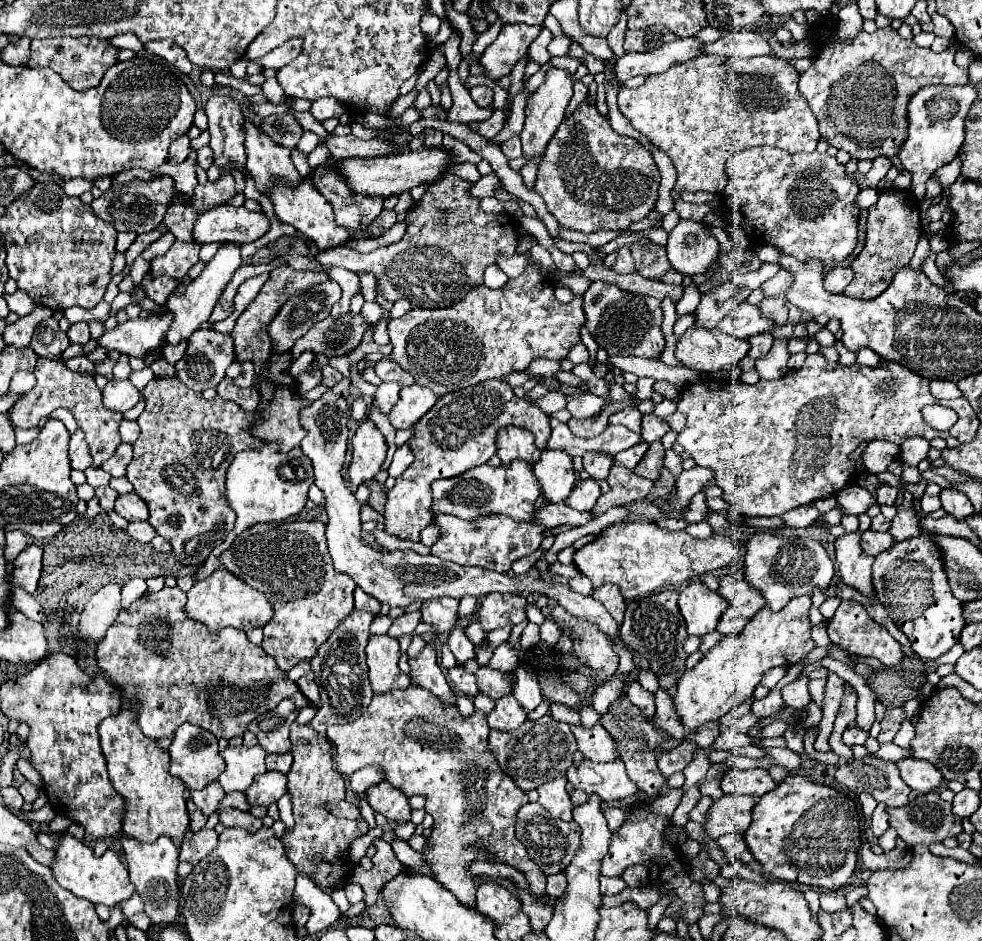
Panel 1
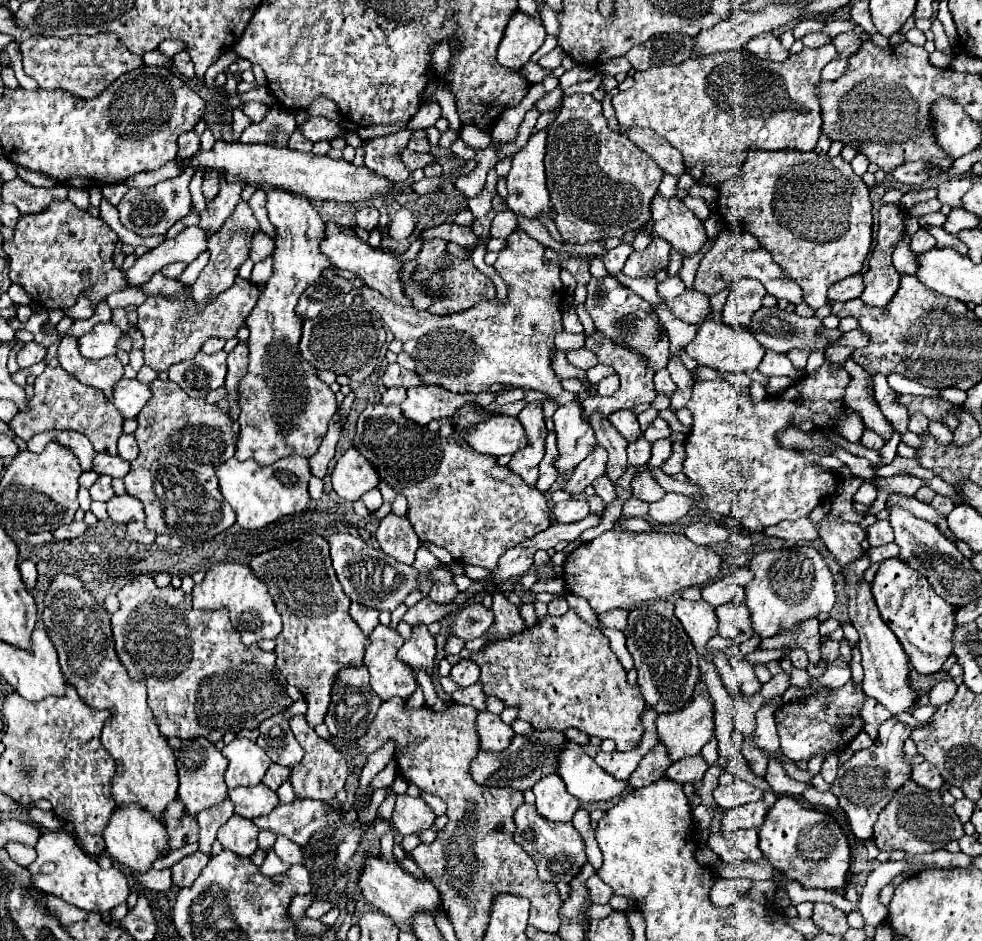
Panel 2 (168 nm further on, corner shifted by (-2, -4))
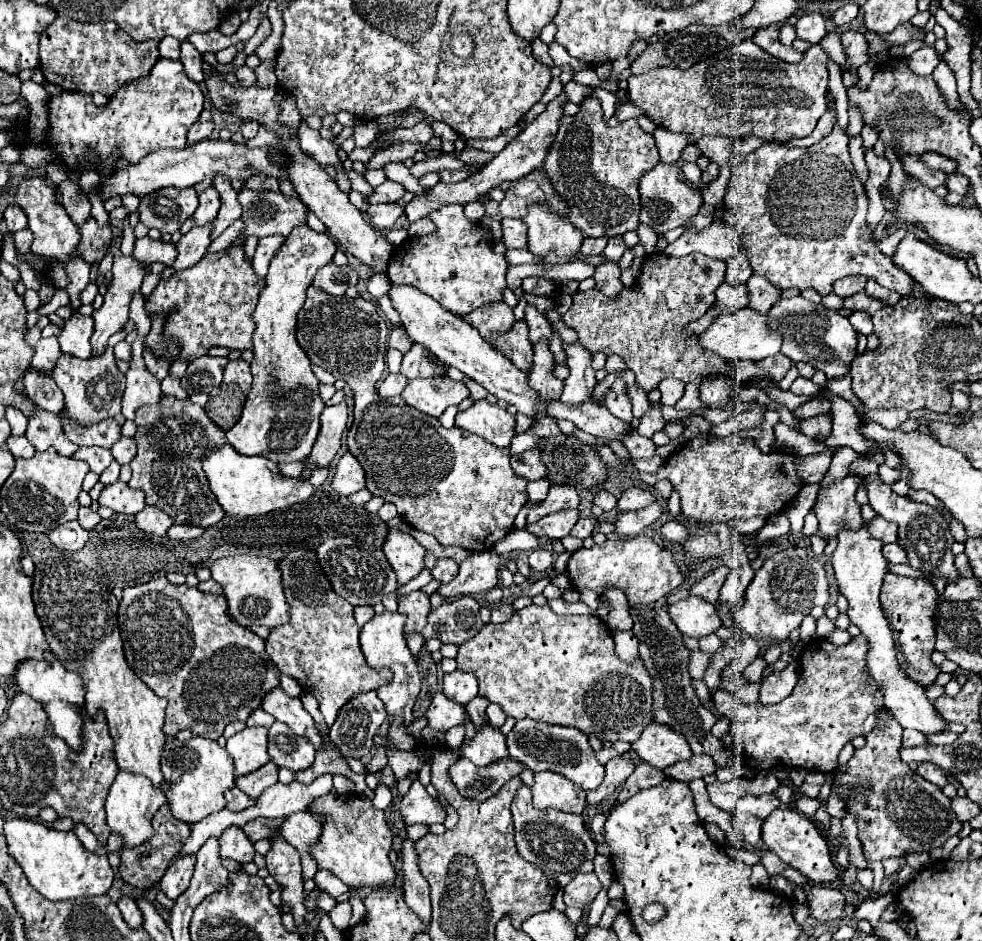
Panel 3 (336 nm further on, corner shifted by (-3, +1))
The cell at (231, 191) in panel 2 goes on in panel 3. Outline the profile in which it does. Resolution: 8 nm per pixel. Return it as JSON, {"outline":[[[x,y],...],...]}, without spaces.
{"outline":[[[213,223],[203,225],[203,227],[193,227],[187,235],[183,235],[175,243],[175,249],[177,249],[177,259],[173,263],[175,271],[189,269],[205,257],[211,243],[211,237],[209,237],[211,229],[213,229]]]}

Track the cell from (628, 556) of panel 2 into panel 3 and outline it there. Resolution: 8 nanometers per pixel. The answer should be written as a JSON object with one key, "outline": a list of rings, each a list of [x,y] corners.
{"outline":[[[631,537],[631,539],[607,539],[603,547],[593,545],[591,549],[579,549],[571,555],[567,573],[575,589],[589,587],[597,595],[601,595],[605,585],[613,585],[627,595],[631,607],[635,605],[649,605],[657,599],[669,595],[683,583],[683,573],[677,569],[673,561],[673,553],[661,549],[649,537]]]}

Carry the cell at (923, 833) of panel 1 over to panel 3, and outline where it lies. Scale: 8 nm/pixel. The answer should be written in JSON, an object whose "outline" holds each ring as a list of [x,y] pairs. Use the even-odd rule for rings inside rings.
{"outline":[[[889,711],[879,715],[887,727],[867,735],[865,747],[857,749],[843,767],[841,777],[833,777],[831,789],[843,799],[845,809],[857,817],[857,837],[863,845],[867,861],[883,861],[889,857],[903,857],[907,853],[923,853],[943,845],[949,837],[957,835],[961,823],[951,811],[951,799],[939,787],[927,783],[907,763],[899,759],[901,725]],[[867,787],[867,793],[851,793],[853,789]]]}

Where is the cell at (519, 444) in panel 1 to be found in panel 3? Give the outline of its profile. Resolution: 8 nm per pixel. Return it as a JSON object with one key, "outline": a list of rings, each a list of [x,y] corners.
{"outline":[[[485,399],[475,401],[469,409],[457,413],[455,425],[495,443],[497,447],[509,447],[515,433],[515,417],[507,409],[499,409]]]}

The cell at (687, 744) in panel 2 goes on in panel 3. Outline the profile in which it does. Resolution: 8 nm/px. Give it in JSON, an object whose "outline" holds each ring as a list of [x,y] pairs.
{"outline":[[[651,723],[643,731],[643,735],[631,745],[631,749],[641,761],[649,763],[655,769],[665,769],[693,755],[683,735],[677,735],[673,729],[659,723]]]}

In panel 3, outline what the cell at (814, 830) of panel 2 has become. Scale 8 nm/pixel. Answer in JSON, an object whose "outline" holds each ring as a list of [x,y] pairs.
{"outline":[[[775,809],[765,821],[763,821],[763,829],[761,829],[761,839],[763,843],[779,855],[781,861],[785,861],[787,865],[791,865],[793,869],[801,871],[811,883],[831,883],[837,877],[837,869],[831,861],[829,855],[829,847],[825,837],[821,835],[821,831],[817,829],[817,825],[797,813],[795,809]]]}

